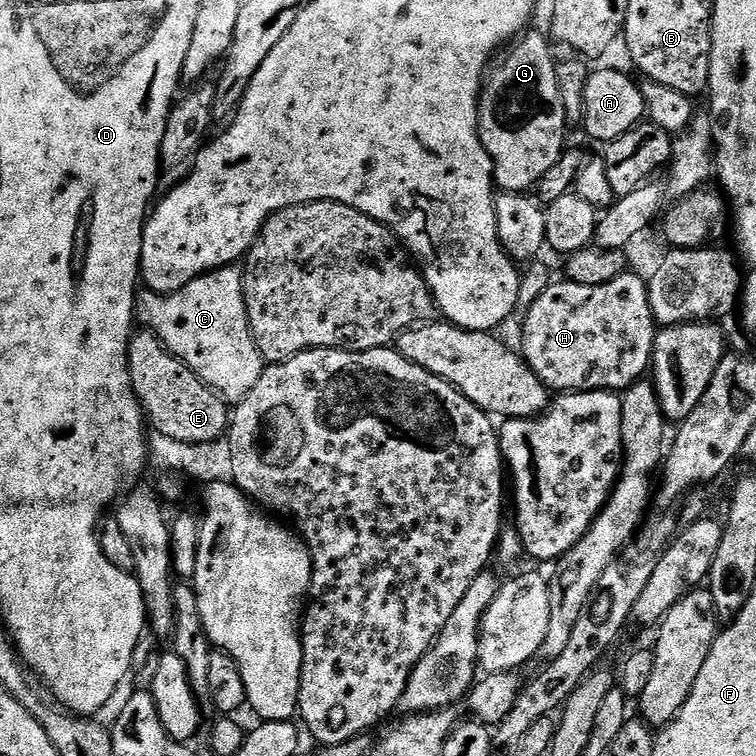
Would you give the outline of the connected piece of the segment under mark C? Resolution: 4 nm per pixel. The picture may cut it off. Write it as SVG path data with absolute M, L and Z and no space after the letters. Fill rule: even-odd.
M239 267L216 268L176 292L141 291L136 298L135 315L177 360L221 397L238 402L256 385L262 371L262 357L248 330L244 282Z

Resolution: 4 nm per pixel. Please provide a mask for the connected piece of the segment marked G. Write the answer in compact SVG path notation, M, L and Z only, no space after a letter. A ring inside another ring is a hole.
M517 39L505 56L487 69L480 89L480 145L492 160L495 187L517 194L535 189L566 151L558 65L552 61L547 39L524 39Z

